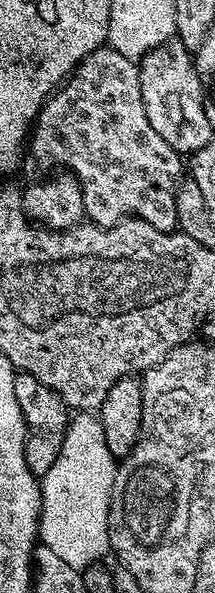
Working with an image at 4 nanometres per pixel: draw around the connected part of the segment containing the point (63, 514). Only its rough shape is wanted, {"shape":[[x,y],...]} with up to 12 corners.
{"shape":[[91,411],[42,474],[38,540],[80,571],[111,553],[117,458]]}

